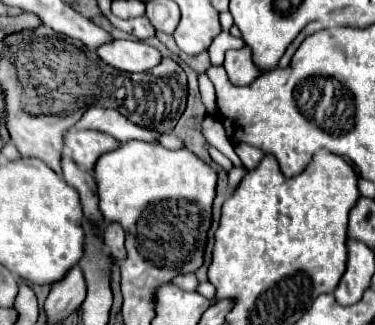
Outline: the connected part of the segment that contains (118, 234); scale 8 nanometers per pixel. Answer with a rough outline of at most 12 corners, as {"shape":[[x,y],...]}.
{"shape":[[113,223],[105,227],[103,239],[109,255],[123,261],[125,233]]}

